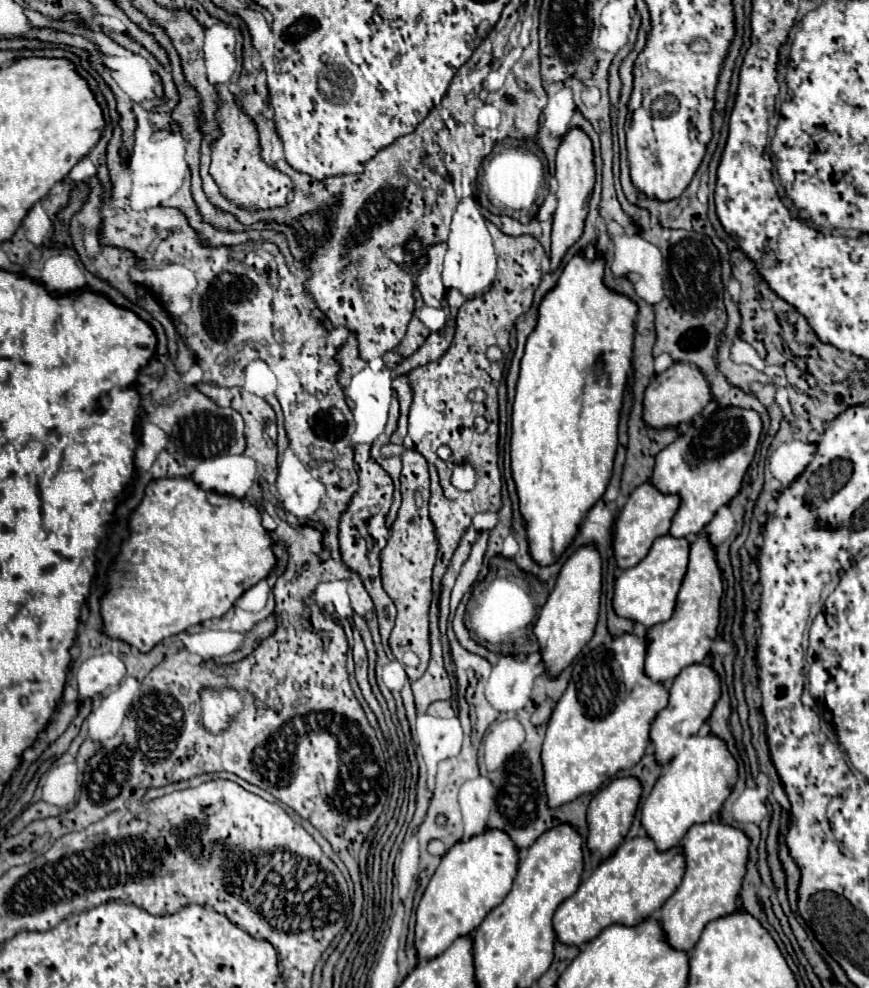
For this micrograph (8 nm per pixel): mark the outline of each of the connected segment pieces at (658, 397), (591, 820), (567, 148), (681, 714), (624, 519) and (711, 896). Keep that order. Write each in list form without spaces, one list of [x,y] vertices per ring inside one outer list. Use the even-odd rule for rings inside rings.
[[[674,363],[664,373],[656,375],[644,393],[644,421],[654,427],[678,427],[684,421],[692,421],[702,409],[712,401],[712,391],[706,377],[696,369],[696,365]]]
[[[636,777],[614,779],[594,795],[594,799],[588,805],[588,829],[590,829],[588,847],[592,851],[600,851],[604,857],[610,857],[614,853],[614,849],[622,843],[622,839],[626,837],[626,833],[634,821],[640,795],[642,795],[642,785]]]
[[[572,127],[560,141],[558,153],[556,153],[556,181],[558,181],[558,207],[554,211],[554,225],[552,225],[552,253],[550,253],[550,267],[556,269],[564,253],[570,245],[578,241],[582,235],[584,219],[588,215],[588,201],[594,187],[594,155],[592,155],[592,141],[590,137],[580,129]]]
[[[696,663],[680,671],[680,675],[670,685],[668,707],[656,715],[652,729],[650,729],[650,739],[652,739],[658,763],[668,763],[674,757],[674,753],[680,751],[684,741],[690,735],[698,733],[702,723],[710,717],[718,699],[720,699],[720,677],[712,665]]]
[[[644,483],[632,491],[626,505],[622,507],[620,519],[616,523],[616,537],[614,537],[614,555],[616,563],[622,569],[638,565],[652,547],[654,539],[668,535],[672,519],[680,507],[680,495],[664,495],[652,483]]]
[[[708,821],[692,825],[684,835],[682,847],[686,853],[686,873],[676,893],[664,903],[660,923],[674,949],[690,951],[698,943],[708,921],[736,911],[736,899],[748,865],[750,839],[736,827],[722,821]]]

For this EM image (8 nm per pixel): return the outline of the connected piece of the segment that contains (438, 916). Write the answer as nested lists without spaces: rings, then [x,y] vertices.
[[[486,829],[468,841],[454,843],[442,857],[442,863],[430,879],[416,911],[418,957],[432,959],[446,951],[456,937],[472,933],[486,913],[500,905],[500,901],[508,895],[516,869],[516,845],[512,845],[508,833],[500,833],[500,829]]]

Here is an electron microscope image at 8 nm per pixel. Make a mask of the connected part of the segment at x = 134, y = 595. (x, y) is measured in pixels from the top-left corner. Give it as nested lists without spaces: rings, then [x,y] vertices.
[[[186,477],[154,479],[130,519],[132,535],[122,543],[118,559],[112,563],[110,591],[102,599],[104,633],[122,639],[142,653],[152,651],[170,635],[184,633],[192,625],[224,617],[230,607],[258,581],[266,579],[276,567],[272,539],[262,525],[258,505],[244,505],[242,499],[206,491]]]

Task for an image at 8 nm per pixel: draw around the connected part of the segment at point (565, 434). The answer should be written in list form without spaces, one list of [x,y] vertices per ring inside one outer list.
[[[578,253],[568,261],[558,283],[544,295],[538,307],[538,321],[528,335],[520,363],[512,407],[510,461],[520,511],[530,539],[530,555],[540,565],[550,565],[562,555],[578,533],[582,515],[602,497],[612,475],[622,397],[632,369],[634,319],[638,305],[628,295],[606,287],[604,267],[606,257],[602,253],[596,253],[592,259]]]

